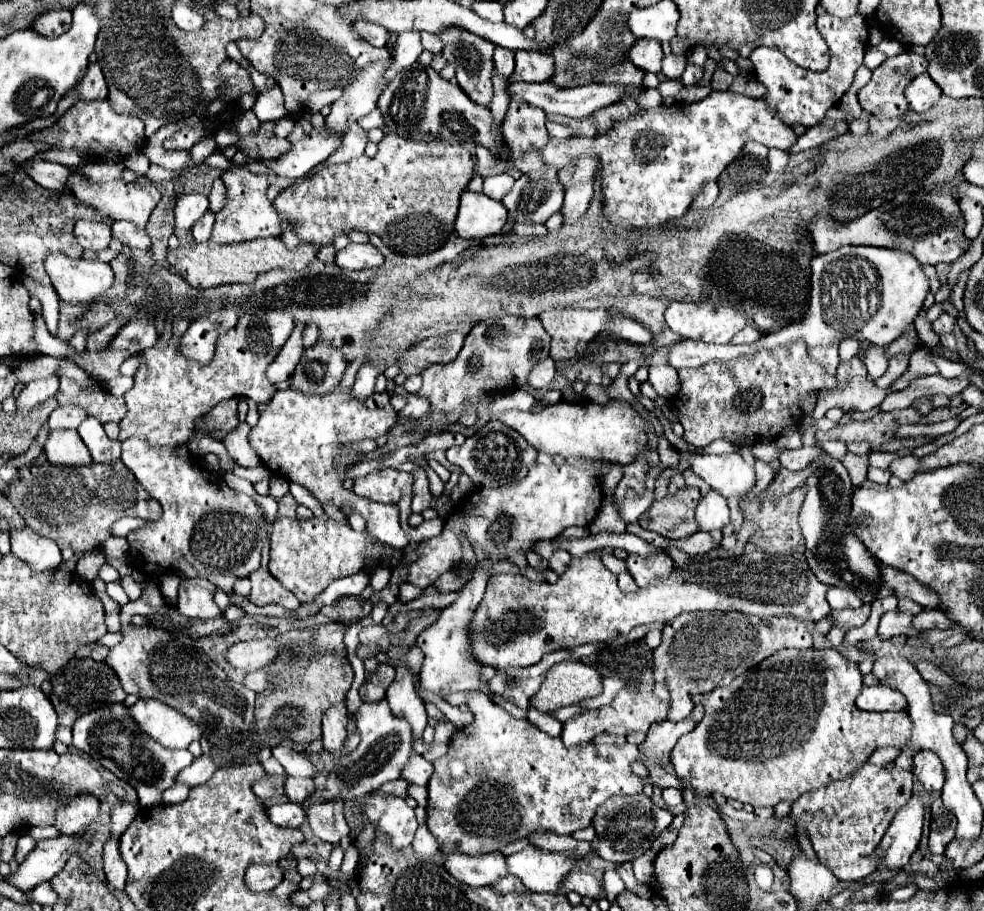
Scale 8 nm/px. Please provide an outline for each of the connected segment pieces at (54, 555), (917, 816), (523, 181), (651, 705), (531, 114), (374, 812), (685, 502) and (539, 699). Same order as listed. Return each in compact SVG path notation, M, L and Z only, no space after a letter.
M15 527L11 533L11 553L21 561L29 563L35 571L57 569L61 565L61 551L53 539L39 535L25 527Z
M913 793L909 805L905 805L905 809L899 809L897 815L893 817L879 845L879 853L881 853L879 867L901 869L905 863L909 863L911 855L915 853L921 841L923 815L925 815L925 795Z
M545 165L539 171L521 175L503 197L509 217L517 223L545 223L563 205L565 187L559 183L557 167Z
M621 689L609 705L605 705L601 709L581 711L571 721L565 721L563 723L563 731L561 731L561 739L563 739L563 743L567 747L573 747L573 745L589 743L599 733L613 733L613 735L629 735L633 731L647 733L647 729L653 723L665 721L667 711L669 711L669 701L657 699L653 695L653 691L645 693L645 691L639 691L639 689Z
M513 97L501 125L503 141L513 149L513 153L541 149L549 139L545 119L547 117L539 107L531 107L519 97Z
M371 795L365 803L369 805L367 819L391 839L395 849L405 849L411 845L417 831L417 819L415 811L403 799Z
M685 487L679 489L675 495L665 495L651 505L649 513L641 517L639 525L667 539L689 537L699 531L695 521L695 507L699 499L701 495L697 487Z
M561 661L549 669L541 689L531 697L531 705L537 711L549 713L597 697L601 691L601 675L593 667L581 661Z

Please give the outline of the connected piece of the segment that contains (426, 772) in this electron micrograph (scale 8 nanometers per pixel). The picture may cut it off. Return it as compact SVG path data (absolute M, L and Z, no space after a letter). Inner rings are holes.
M413 751L411 757L409 757L409 761L405 763L405 769L403 769L401 777L405 781L409 781L409 783L427 787L431 773L433 773L433 765L429 761L425 761L419 753Z

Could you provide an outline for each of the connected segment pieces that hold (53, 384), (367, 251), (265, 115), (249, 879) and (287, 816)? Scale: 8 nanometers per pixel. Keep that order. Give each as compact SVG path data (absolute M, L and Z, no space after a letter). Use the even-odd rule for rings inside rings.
M53 373L45 379L35 379L25 383L23 391L17 397L17 411L29 411L37 403L43 403L47 397L53 397L59 389L59 377Z
M349 243L345 249L337 251L335 263L341 269L369 269L383 263L383 255L371 243Z
M275 85L271 91L265 91L265 93L257 95L257 103L253 107L253 113L257 115L257 119L261 123L283 119L287 115L287 111L285 111L285 105L283 105L281 89Z
M279 863L273 865L251 865L245 873L245 885L251 891L271 891L283 881L283 869Z
M275 805L267 811L267 815L277 827L299 829L305 821L305 811L299 805Z

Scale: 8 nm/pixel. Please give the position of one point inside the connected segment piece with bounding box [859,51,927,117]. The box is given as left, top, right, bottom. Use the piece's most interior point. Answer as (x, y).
(883, 95)

